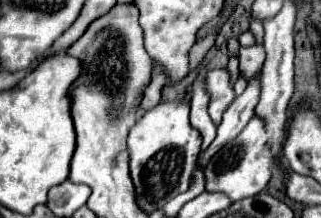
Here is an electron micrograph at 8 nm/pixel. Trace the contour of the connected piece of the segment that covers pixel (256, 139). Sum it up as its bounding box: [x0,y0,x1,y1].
[206,115,274,201]

